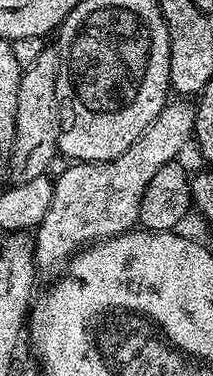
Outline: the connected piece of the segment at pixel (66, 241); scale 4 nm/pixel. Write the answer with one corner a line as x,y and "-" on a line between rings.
172,99
163,107
161,114
157,114
157,118
145,130
145,134
141,134
141,138
137,138
137,142
133,142
133,146
125,150
125,154
92,164
71,162
63,174
54,177
55,189
53,203
49,205
49,214
45,214
45,218
33,232
35,266
40,273
58,273
76,252
100,240
108,240
123,232
130,232
139,224
139,207
145,194
145,186
149,186
153,174
157,174
161,166
165,166
170,160
180,159
179,151
186,146
187,140
189,144
195,130
195,109
196,105
190,99

